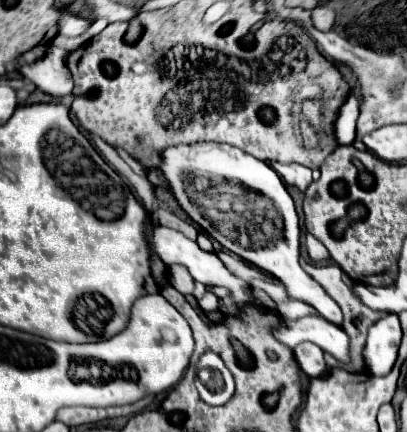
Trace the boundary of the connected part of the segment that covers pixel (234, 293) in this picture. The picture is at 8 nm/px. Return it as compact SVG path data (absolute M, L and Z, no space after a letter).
M158 226L158 228L152 230L152 244L154 244L158 256L164 260L166 266L170 266L170 264L184 264L190 270L190 274L192 274L194 280L198 280L202 284L212 284L212 286L226 288L228 290L228 296L219 299L219 309L223 314L237 315L241 311L240 308L242 306L246 306L246 304L250 304L250 302L256 300L252 296L252 288L242 278L238 278L234 272L230 272L226 268L226 264L214 252L200 250L198 244L194 240L186 238L182 232L172 230L172 228L166 228L166 226Z

